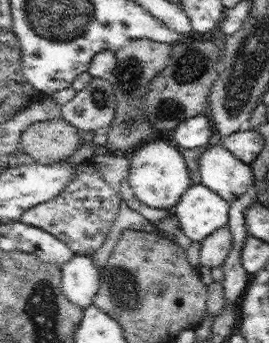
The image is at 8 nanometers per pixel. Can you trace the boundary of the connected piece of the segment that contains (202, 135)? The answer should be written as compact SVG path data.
M196 115L188 120L182 121L174 129L172 142L182 148L197 148L207 146L212 136L210 120L204 115Z

